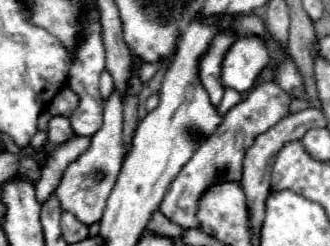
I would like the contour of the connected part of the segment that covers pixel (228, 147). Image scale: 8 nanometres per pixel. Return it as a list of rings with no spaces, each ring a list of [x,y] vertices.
[[[264,82],[256,86],[240,104],[236,104],[222,118],[216,132],[194,152],[190,162],[180,170],[160,204],[160,212],[164,212],[172,222],[180,224],[182,228],[200,228],[196,212],[202,194],[214,184],[242,180],[242,160],[246,150],[254,144],[254,138],[258,134],[264,134],[268,128],[272,128],[280,118],[288,114],[288,106],[290,96],[276,82]]]

